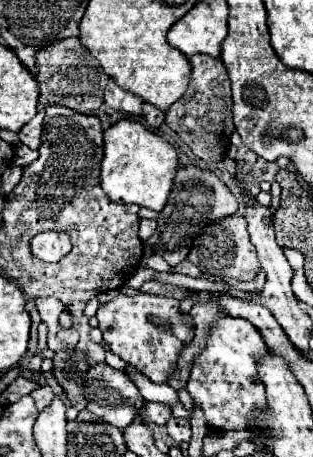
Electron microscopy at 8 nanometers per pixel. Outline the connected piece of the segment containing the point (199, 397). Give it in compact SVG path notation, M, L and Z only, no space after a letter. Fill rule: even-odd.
M221 318L207 340L207 348L193 360L187 390L207 420L207 428L215 432L253 430L257 418L267 410L263 384L257 376L257 356L267 356L269 348L247 320Z

